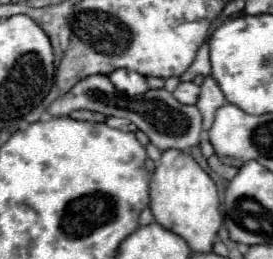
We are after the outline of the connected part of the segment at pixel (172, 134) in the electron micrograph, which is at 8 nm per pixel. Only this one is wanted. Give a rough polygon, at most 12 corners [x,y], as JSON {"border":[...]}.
{"border":[[91,75],[47,113],[89,109],[125,117],[149,141],[187,151],[199,143],[201,113],[169,91],[123,95]]}

